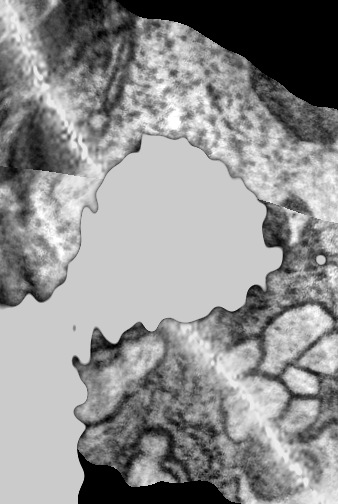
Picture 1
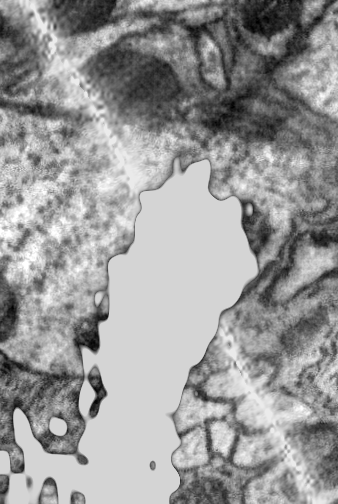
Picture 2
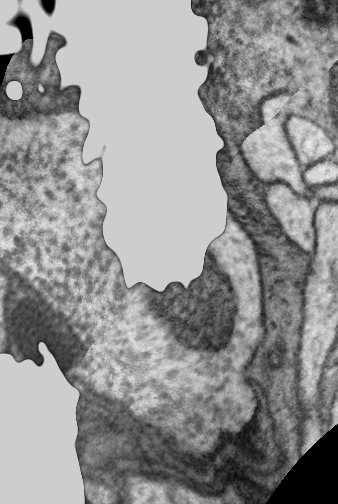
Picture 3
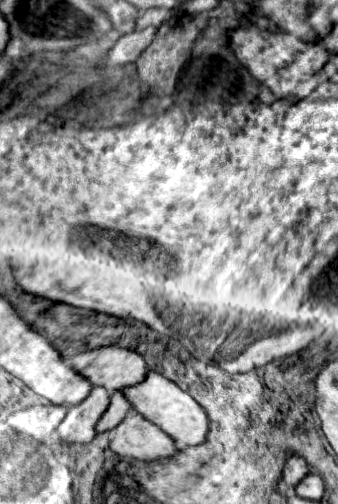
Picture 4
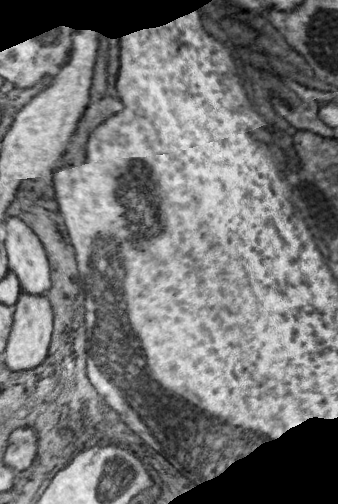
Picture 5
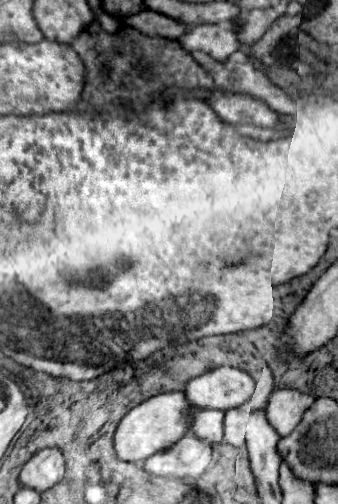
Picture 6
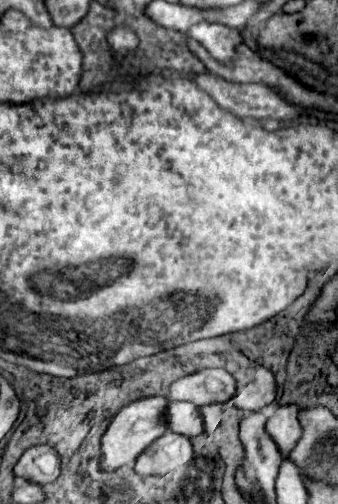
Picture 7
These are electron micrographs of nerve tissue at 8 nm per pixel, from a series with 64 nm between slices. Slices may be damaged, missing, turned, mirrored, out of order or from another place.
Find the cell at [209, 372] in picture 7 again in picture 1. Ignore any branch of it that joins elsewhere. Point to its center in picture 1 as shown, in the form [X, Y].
[240, 359]

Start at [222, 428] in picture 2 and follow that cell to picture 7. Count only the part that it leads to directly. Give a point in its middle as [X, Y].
[182, 418]

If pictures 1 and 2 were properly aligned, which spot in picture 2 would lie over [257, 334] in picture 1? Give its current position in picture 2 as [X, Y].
[203, 385]

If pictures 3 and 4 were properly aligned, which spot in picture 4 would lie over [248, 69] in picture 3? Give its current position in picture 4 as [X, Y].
[235, 429]

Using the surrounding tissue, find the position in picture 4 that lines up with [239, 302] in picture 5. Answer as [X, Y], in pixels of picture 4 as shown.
[254, 191]

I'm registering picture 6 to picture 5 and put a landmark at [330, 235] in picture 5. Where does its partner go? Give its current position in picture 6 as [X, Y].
[98, 104]

